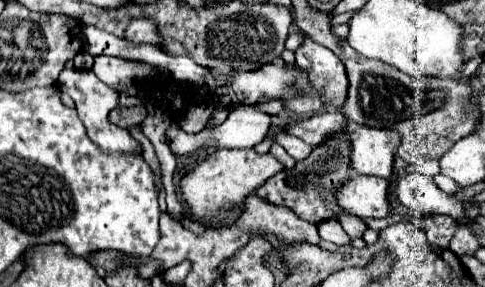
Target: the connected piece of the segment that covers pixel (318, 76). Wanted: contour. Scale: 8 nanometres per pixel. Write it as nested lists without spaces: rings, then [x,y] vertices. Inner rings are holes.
[[[303,33],[303,43],[295,51],[295,59],[297,59],[299,67],[309,71],[311,83],[317,89],[325,89],[327,105],[341,107],[345,103],[347,85],[349,85],[345,67],[331,49],[311,41],[311,37],[307,37]],[[327,81],[329,81],[329,85],[325,87]]]

